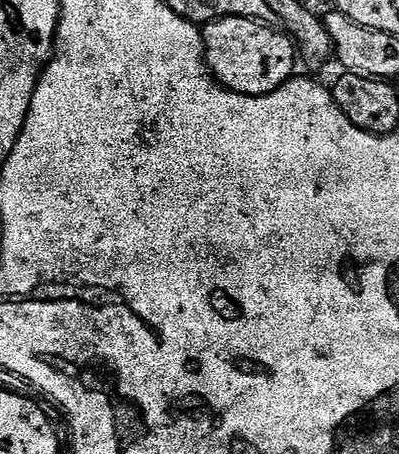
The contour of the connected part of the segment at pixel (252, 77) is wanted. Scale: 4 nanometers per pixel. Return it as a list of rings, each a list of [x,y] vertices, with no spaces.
[[[225,17],[210,22],[202,29],[206,68],[233,93],[243,93],[249,97],[271,96],[284,82],[295,76],[296,50],[285,32],[270,28],[274,27],[247,17]]]

